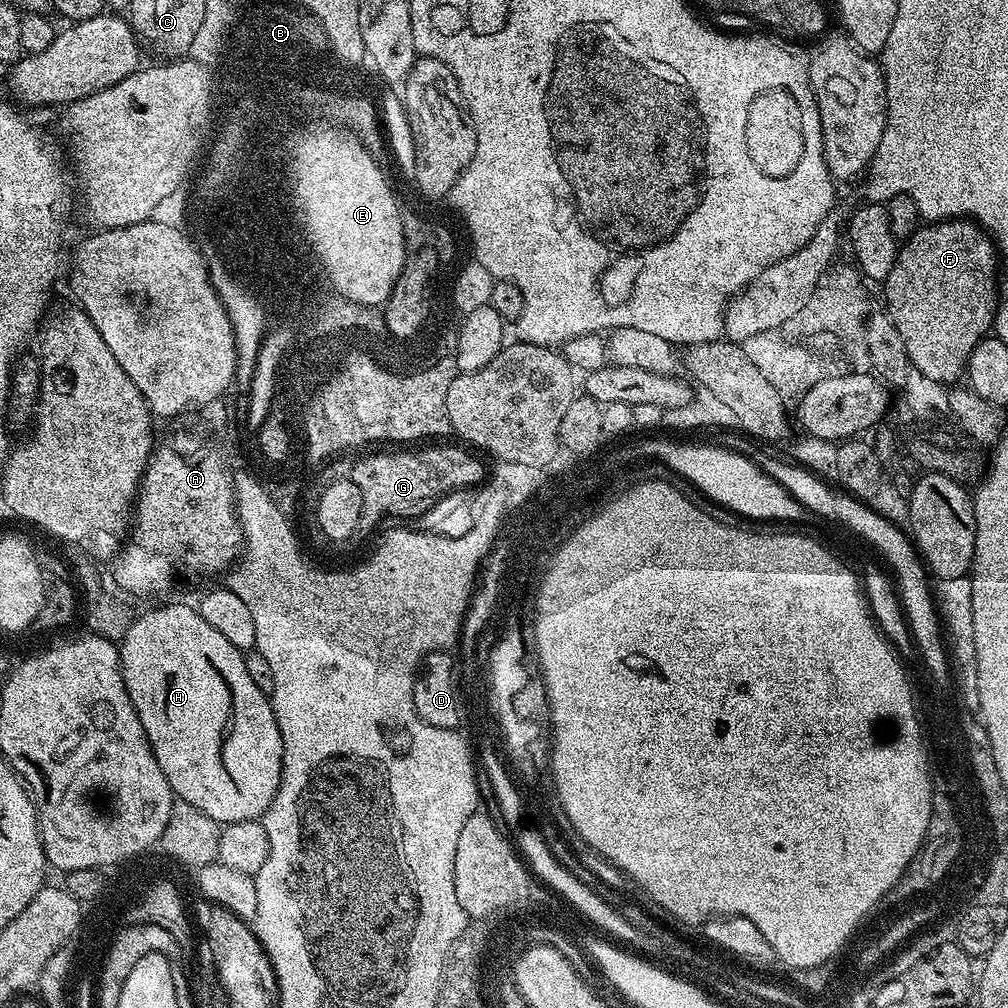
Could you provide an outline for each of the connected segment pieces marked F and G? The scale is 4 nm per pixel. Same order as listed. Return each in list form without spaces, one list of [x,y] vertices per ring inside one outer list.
[[[968,218],[925,223],[899,245],[894,266],[882,281],[884,300],[888,303],[886,316],[892,320],[905,343],[909,363],[924,378],[943,386],[951,385],[951,380],[959,376],[961,379],[974,346],[978,346],[978,342],[993,331],[998,303],[996,264],[998,249],[993,237]]]
[[[428,446],[417,447],[420,448],[417,452],[392,450],[385,457],[365,460],[360,467],[353,469],[354,486],[358,486],[358,491],[362,494],[362,516],[368,516],[368,520],[375,520],[378,524],[385,519],[385,516],[417,516],[420,518],[448,493],[471,489],[471,484],[476,484],[483,478],[484,464],[479,460],[481,457],[473,454],[467,447],[464,447],[465,449],[424,447]]]

